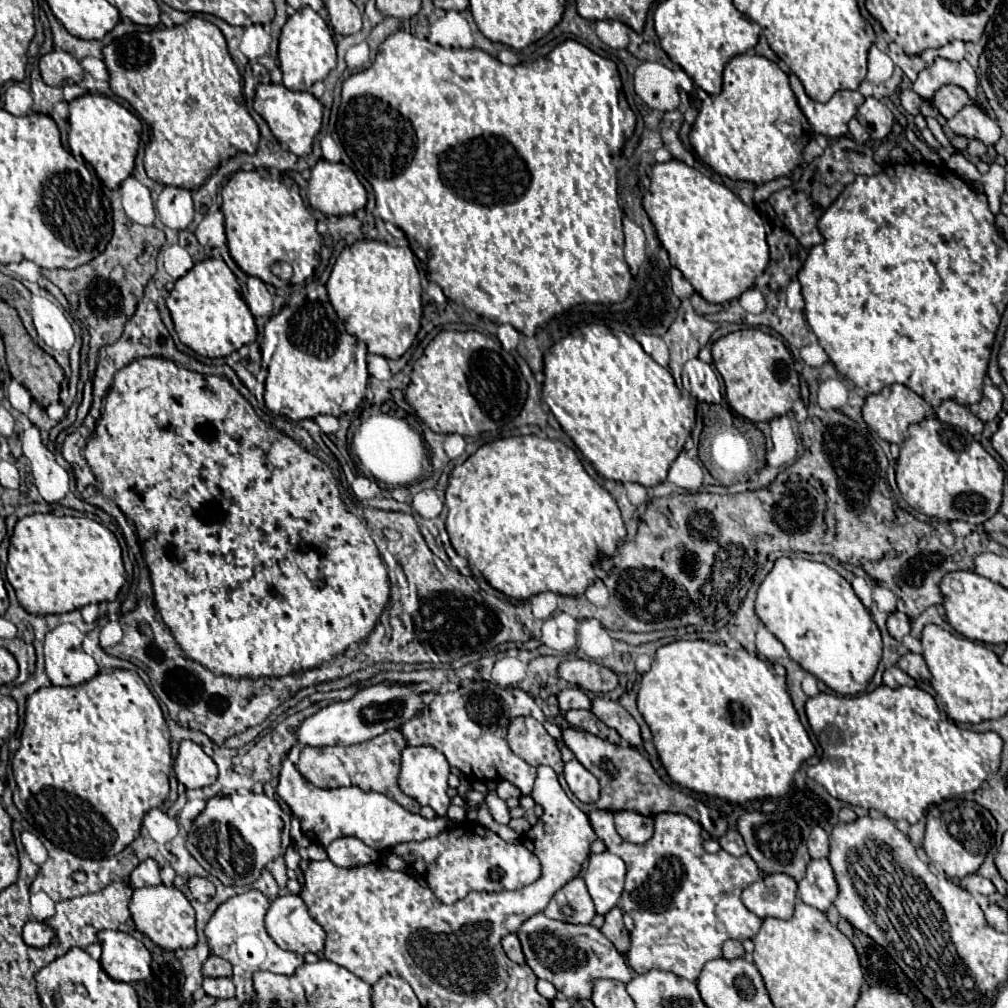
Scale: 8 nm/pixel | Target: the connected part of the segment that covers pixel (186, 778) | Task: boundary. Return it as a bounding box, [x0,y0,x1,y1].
[174,740,218,788]

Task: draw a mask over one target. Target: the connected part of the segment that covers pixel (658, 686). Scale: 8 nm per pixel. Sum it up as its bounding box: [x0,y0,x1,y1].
[638,640,814,804]

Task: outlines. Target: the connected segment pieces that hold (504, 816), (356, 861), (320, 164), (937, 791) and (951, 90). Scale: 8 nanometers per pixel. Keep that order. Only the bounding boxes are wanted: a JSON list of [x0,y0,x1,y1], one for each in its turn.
[[486,794,510,824],[326,836,380,868],[308,160,366,216],[806,686,1002,824],[932,84,972,118]]

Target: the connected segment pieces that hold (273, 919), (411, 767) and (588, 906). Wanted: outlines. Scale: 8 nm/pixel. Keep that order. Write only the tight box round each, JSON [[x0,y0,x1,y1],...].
[[266,894,326,954],[400,746,450,816],[544,876,596,924]]

